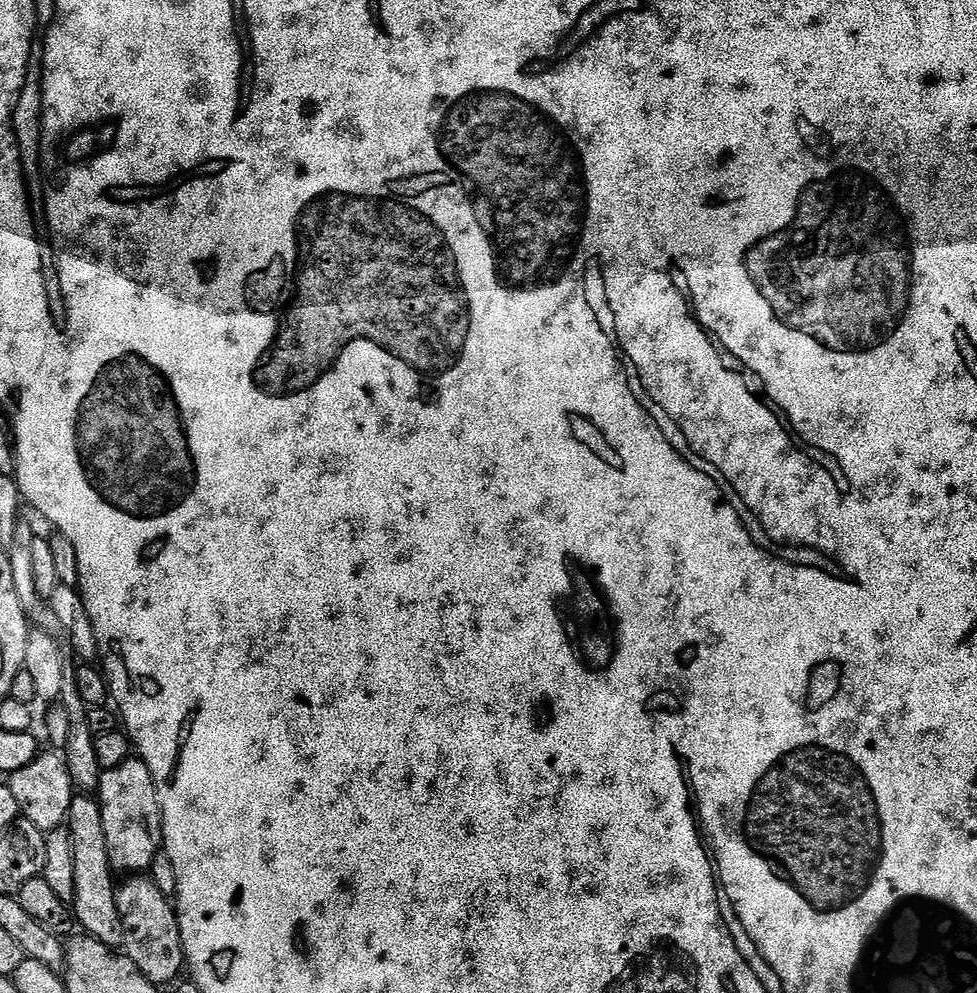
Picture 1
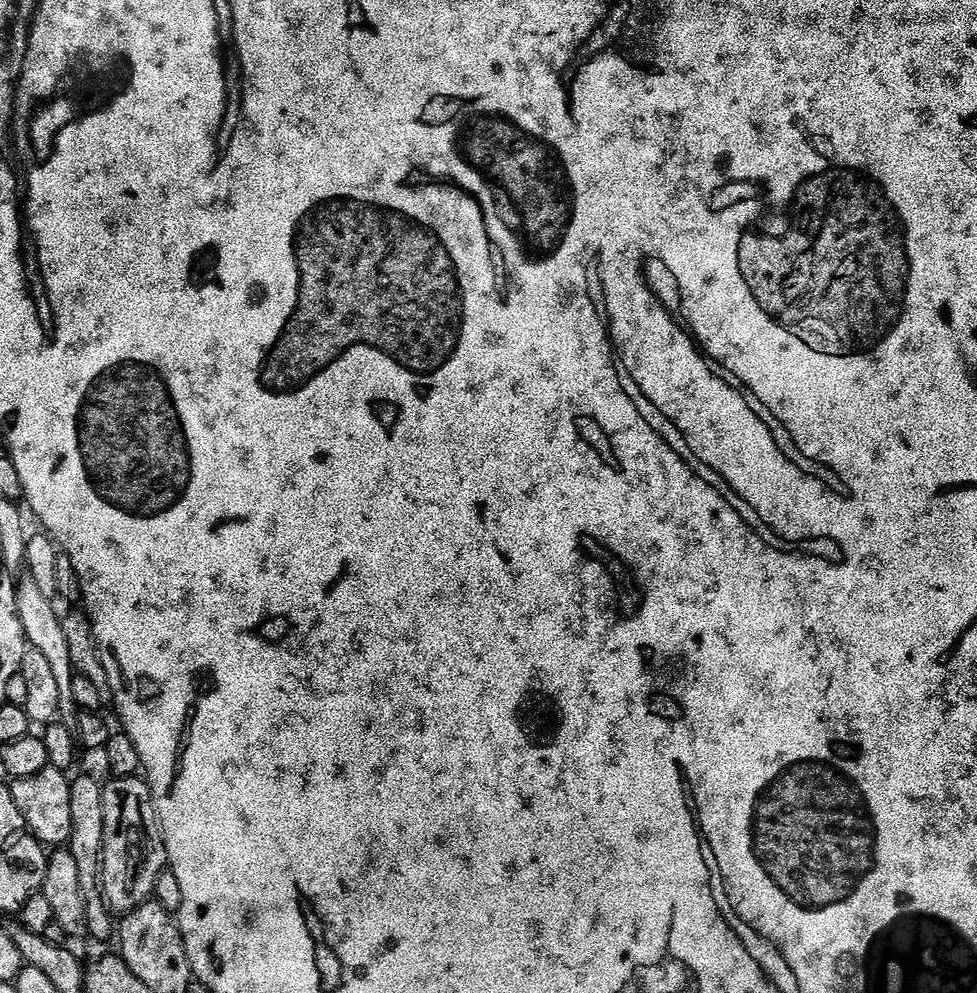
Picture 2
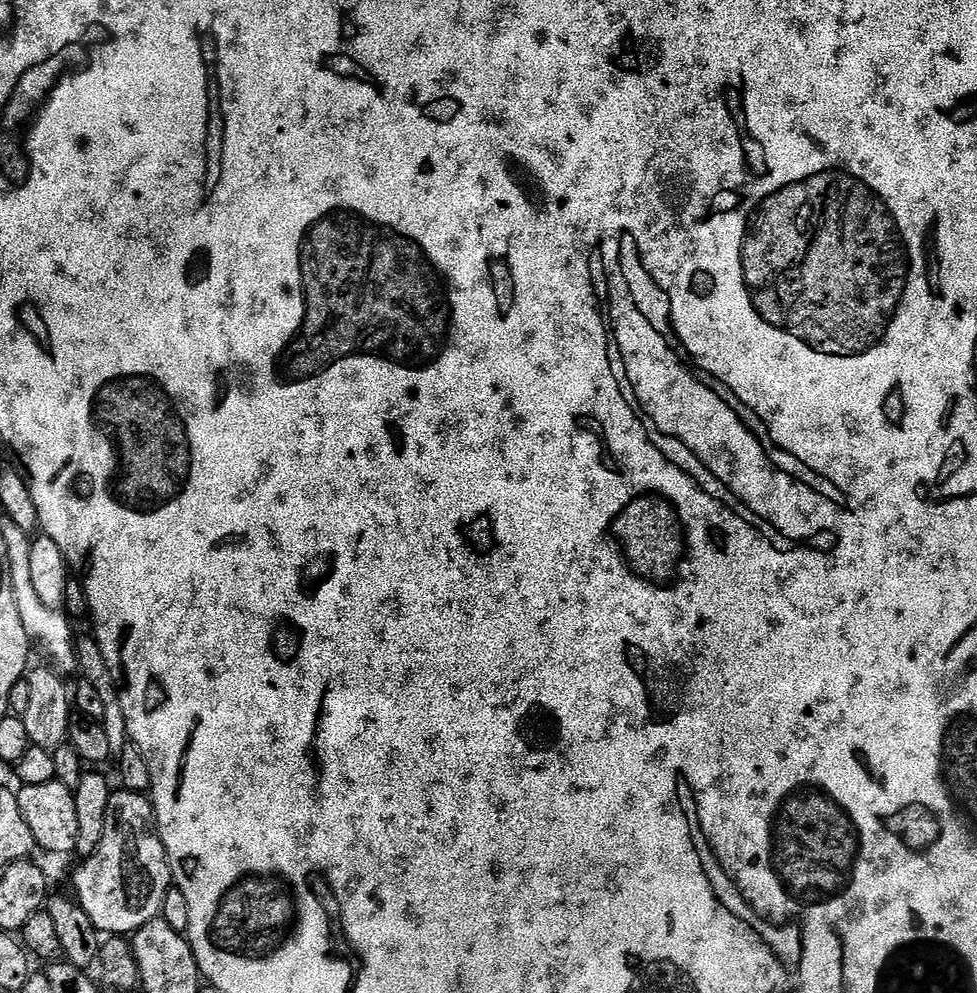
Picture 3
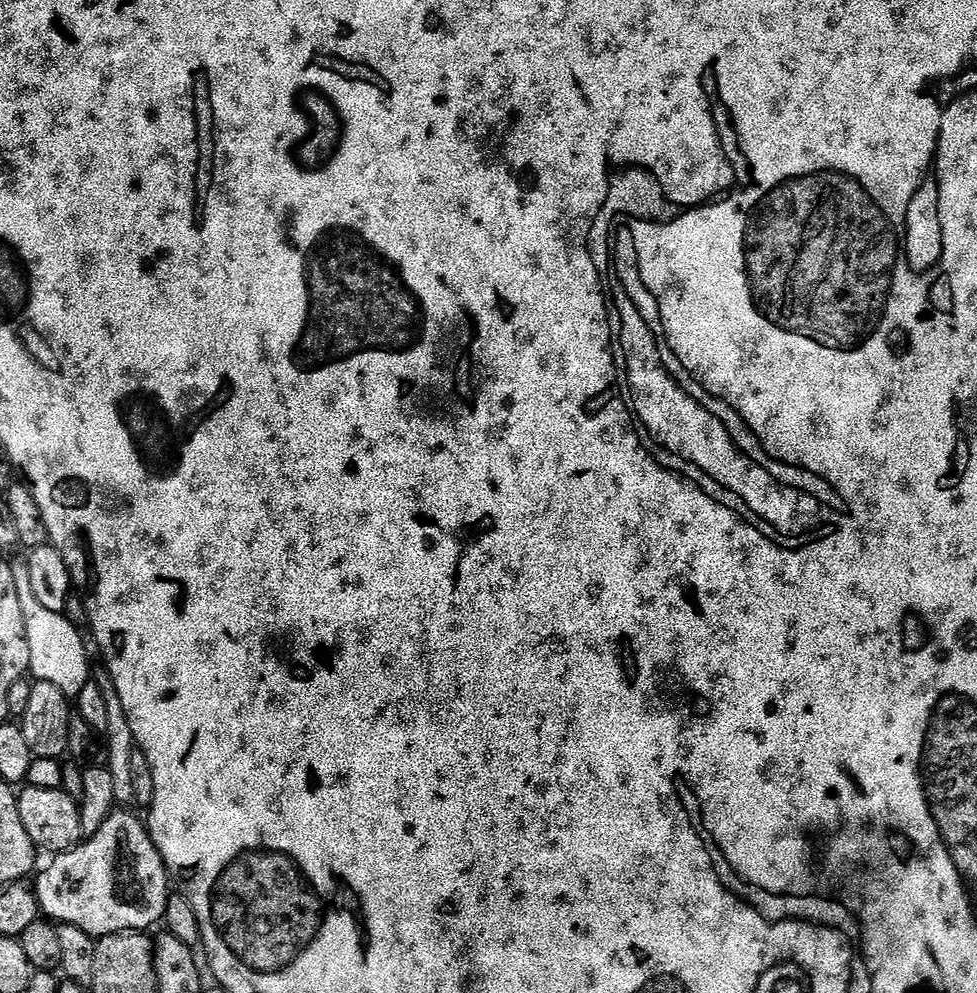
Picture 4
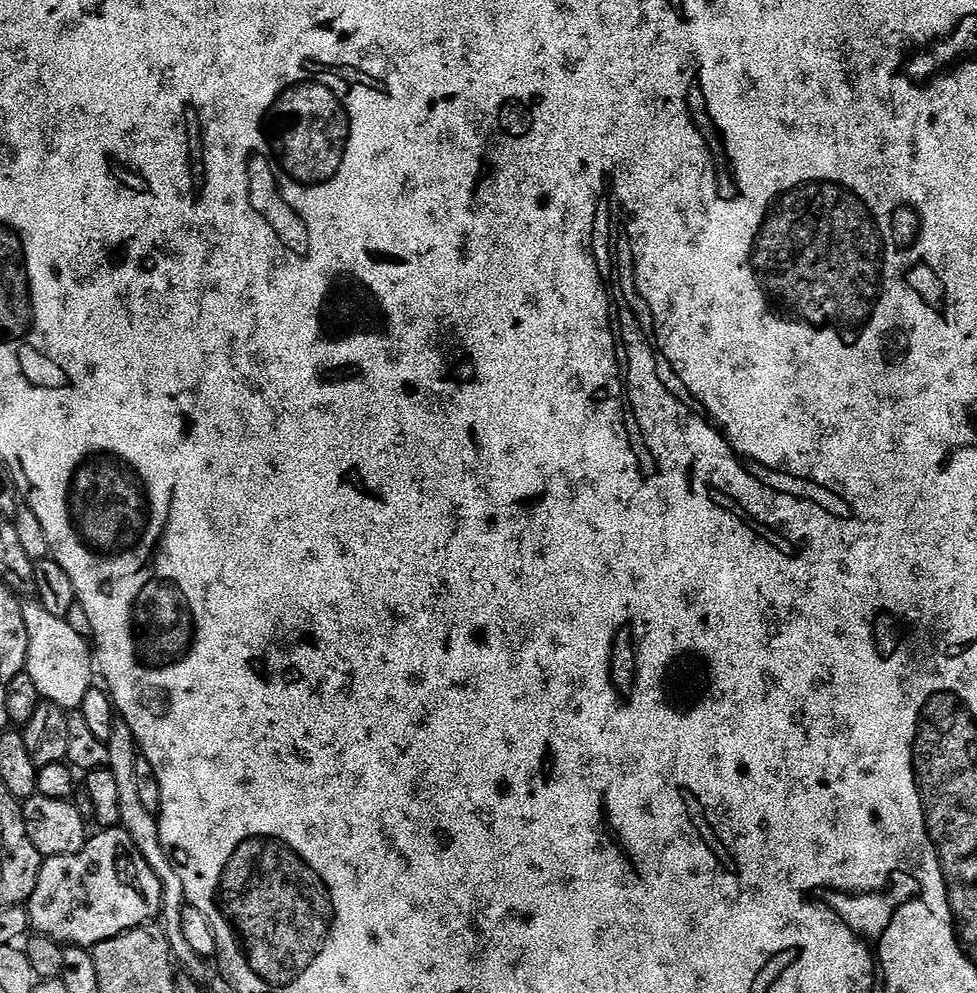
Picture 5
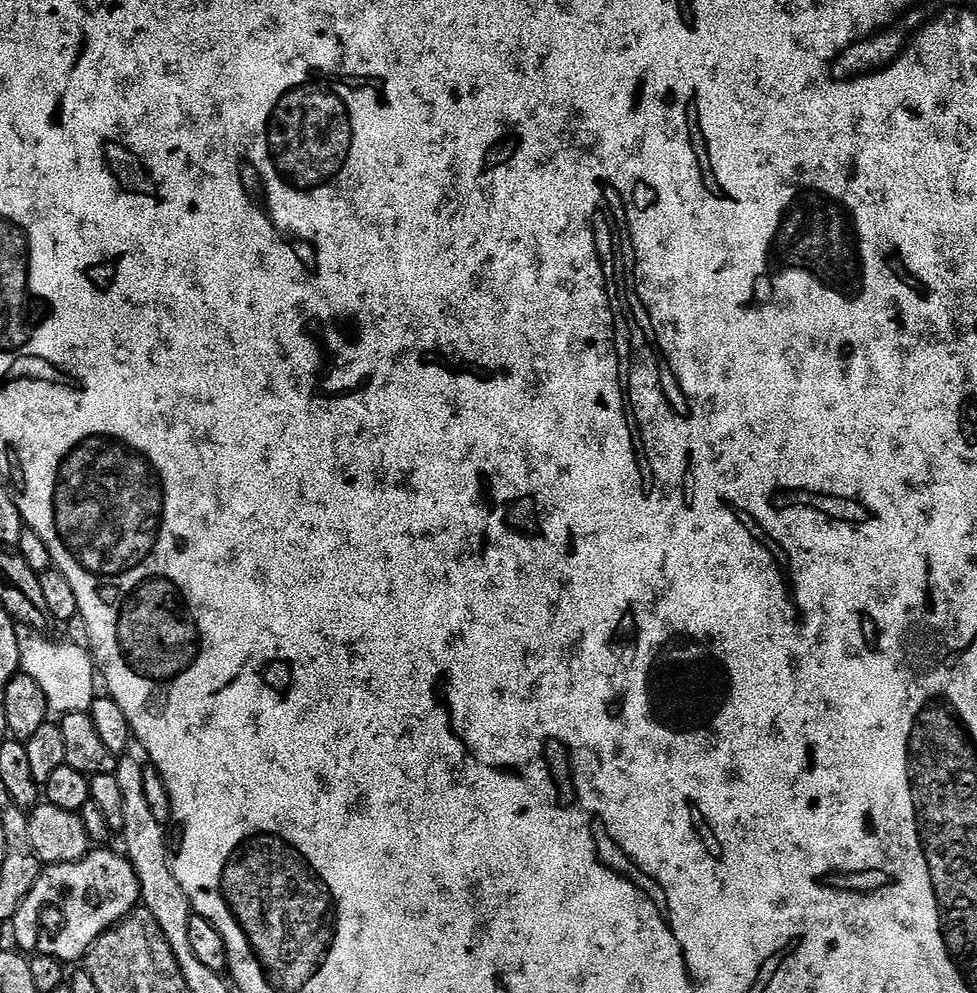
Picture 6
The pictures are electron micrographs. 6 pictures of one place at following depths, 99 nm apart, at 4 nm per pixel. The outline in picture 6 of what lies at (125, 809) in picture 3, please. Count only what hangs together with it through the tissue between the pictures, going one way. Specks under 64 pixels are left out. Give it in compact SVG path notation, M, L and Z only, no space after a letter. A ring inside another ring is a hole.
M96 846L73 864L50 864L41 871L34 890L22 902L18 914L10 922L16 935L15 947L25 954L52 956L56 960L83 961L103 932L109 932L115 924L131 916L141 903L138 874L128 857L119 851L111 852L108 846Z

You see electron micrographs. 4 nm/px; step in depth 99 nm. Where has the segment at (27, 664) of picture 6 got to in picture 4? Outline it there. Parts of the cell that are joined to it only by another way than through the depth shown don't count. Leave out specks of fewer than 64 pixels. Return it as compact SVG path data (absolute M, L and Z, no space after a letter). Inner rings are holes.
M20 558L20 561L15 561L12 564L12 573L14 574L14 582L18 590L18 602L22 606L26 642L30 646L30 666L28 667L28 672L36 680L50 682L50 686L58 686L58 690L62 690L62 694L66 697L74 698L78 694L82 694L82 686L90 683L90 672L88 676L88 648L84 645L83 638L80 637L83 636L81 629L75 628L63 612L49 610L46 606L42 606L42 602L38 602L38 598L30 586L30 570L28 569L27 559Z

